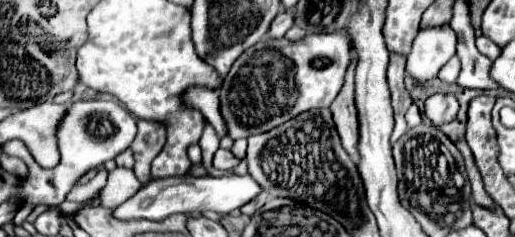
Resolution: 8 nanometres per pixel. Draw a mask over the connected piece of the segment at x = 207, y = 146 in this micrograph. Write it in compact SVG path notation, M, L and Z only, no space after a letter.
M206 124L206 130L202 132L202 138L200 138L200 148L202 148L202 164L206 168L212 166L212 156L214 152L218 150L218 144L220 144L220 138L216 136L214 128L210 124Z

